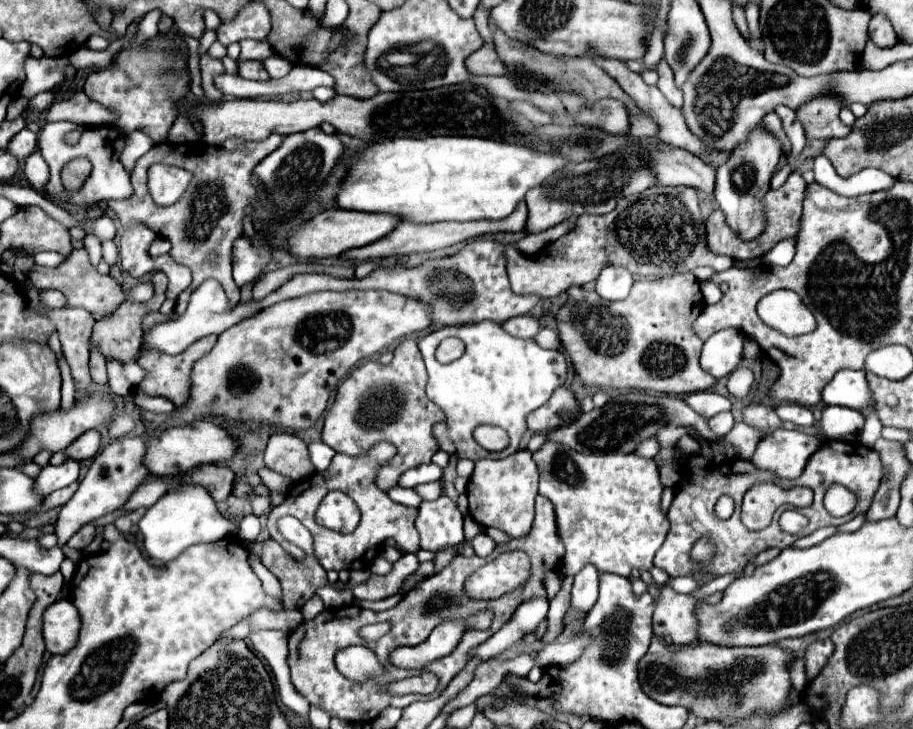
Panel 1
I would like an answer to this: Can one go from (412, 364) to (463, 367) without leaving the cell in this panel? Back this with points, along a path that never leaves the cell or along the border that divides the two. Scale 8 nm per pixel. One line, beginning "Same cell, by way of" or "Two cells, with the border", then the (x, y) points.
Two cells, with the border (416, 340), (428, 373), (428, 383), (425, 389), (426, 394), (433, 403), (438, 404), (438, 406), (442, 408), (445, 414), (445, 422)

